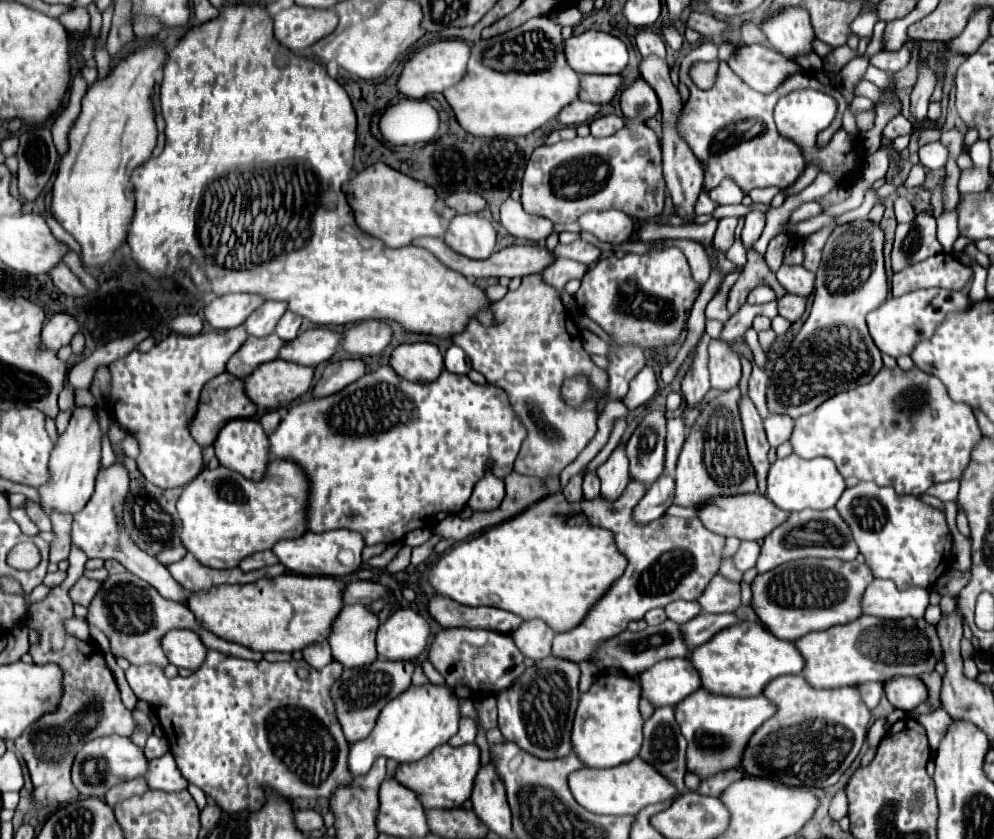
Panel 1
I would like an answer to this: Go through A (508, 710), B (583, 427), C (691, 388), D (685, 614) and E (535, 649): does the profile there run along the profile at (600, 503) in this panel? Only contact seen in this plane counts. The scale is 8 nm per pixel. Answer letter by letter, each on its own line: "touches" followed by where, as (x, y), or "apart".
A: touches (565, 658)
B: apart
C: apart
D: touches (680, 601)
E: touches (551, 643)

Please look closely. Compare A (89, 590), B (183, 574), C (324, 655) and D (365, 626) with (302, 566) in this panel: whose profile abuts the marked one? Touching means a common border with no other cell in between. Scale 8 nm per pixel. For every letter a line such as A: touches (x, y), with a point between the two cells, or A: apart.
A: apart
B: touches (284, 566)
C: apart
D: apart

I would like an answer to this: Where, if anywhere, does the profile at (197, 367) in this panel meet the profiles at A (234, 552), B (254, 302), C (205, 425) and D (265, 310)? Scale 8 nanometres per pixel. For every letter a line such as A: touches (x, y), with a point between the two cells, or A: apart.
A: touches (192, 479)
B: touches (225, 330)
C: touches (196, 409)
D: touches (245, 329)

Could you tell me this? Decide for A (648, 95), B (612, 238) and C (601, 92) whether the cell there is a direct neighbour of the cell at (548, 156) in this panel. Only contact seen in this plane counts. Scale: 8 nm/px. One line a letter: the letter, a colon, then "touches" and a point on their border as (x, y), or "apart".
A: touches (636, 120)
B: touches (607, 210)
C: apart

